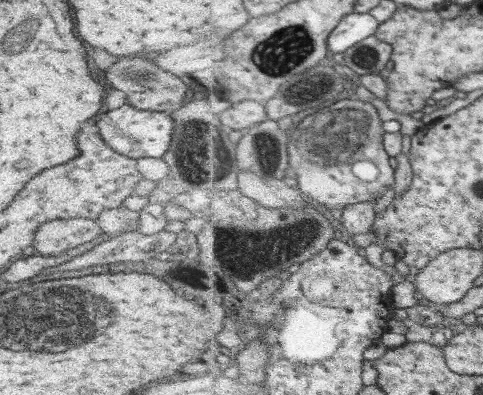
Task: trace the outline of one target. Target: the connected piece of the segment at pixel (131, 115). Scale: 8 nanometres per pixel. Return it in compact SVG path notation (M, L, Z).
M129 104L120 105L117 109L101 112L95 119L99 127L101 140L115 153L129 159L159 159L167 152L174 138L171 138L173 122L168 112L143 111Z

